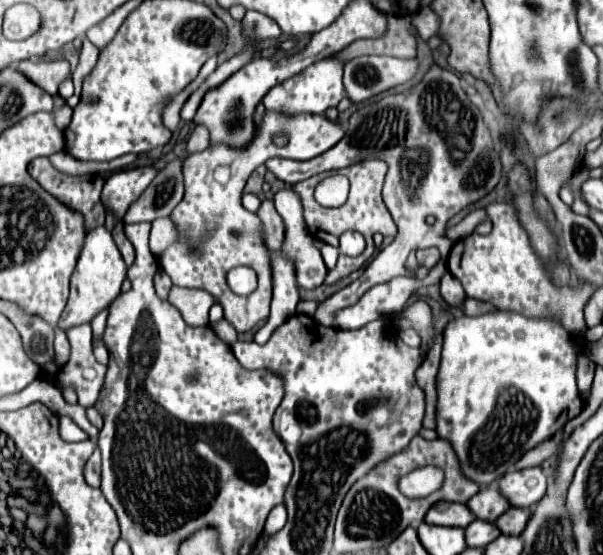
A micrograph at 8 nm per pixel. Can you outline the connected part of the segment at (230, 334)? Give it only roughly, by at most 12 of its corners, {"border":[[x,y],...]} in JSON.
{"border":[[228,321],[210,325],[222,341],[230,345],[238,339],[236,329]]}

